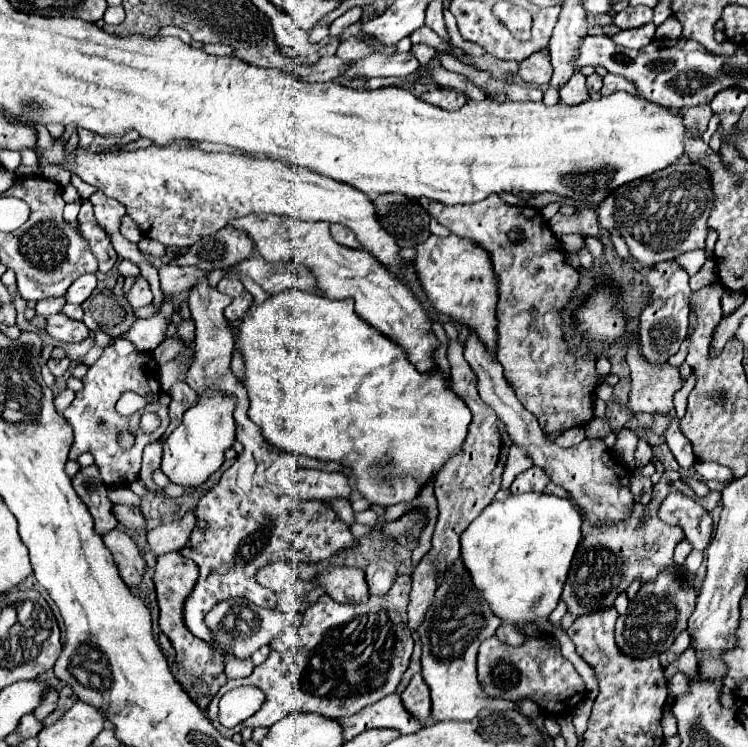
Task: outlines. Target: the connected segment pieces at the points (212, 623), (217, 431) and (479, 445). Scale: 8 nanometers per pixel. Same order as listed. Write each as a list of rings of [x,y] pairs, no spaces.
[[[229,598],[217,604],[207,616],[205,624],[213,628],[215,638],[227,648],[235,658],[249,658],[255,650],[269,644],[273,636],[277,636],[287,626],[287,616],[277,608],[261,608],[245,598]]]
[[[207,388],[197,396],[197,402],[185,410],[183,422],[169,434],[169,438],[163,444],[161,470],[171,478],[171,482],[183,486],[203,484],[215,470],[219,470],[219,466],[223,464],[223,452],[231,448],[237,440],[237,424],[233,418],[237,400],[231,394],[221,396],[221,392],[213,388]]]
[[[457,338],[449,340],[447,358],[451,364],[453,390],[469,406],[469,410],[473,412],[473,420],[469,424],[469,436],[467,436],[467,442],[463,446],[463,456],[461,454],[455,456],[455,460],[445,464],[445,468],[441,468],[435,474],[433,490],[435,490],[435,498],[439,502],[439,518],[437,518],[435,532],[431,538],[433,540],[431,550],[423,556],[423,560],[419,562],[415,572],[411,574],[413,590],[411,590],[411,602],[407,608],[411,630],[417,630],[417,626],[421,624],[421,618],[425,616],[425,612],[433,600],[433,592],[437,588],[437,576],[441,572],[445,572],[445,568],[449,568],[459,558],[459,554],[461,554],[461,542],[459,540],[461,540],[463,530],[483,512],[485,506],[491,504],[491,500],[499,492],[503,466],[505,466],[505,460],[509,454],[509,446],[511,446],[511,440],[505,432],[505,426],[501,424],[501,420],[497,418],[493,408],[489,408],[481,400],[481,396],[477,392],[477,376],[471,370],[471,366],[467,364],[467,360],[463,356],[463,344]]]

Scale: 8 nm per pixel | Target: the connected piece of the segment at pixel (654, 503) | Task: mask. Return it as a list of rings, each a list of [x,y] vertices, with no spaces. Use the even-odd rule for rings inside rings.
[[[667,470],[661,480],[653,486],[653,498],[647,506],[635,504],[633,514],[627,520],[621,520],[617,524],[605,524],[605,526],[591,526],[583,516],[583,542],[579,544],[569,578],[563,588],[563,600],[567,604],[567,610],[573,616],[583,616],[585,612],[593,612],[593,608],[607,608],[613,604],[615,596],[635,580],[641,578],[641,582],[653,580],[657,572],[673,564],[673,548],[677,542],[685,538],[683,528],[663,524],[657,518],[659,502],[673,490],[681,490],[683,494],[695,498],[703,508],[709,512],[715,510],[721,502],[721,492],[709,492],[705,498],[695,496],[695,492],[683,482],[683,476],[677,470]]]

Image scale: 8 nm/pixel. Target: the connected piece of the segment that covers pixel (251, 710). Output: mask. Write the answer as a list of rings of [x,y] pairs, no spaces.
[[[239,686],[225,692],[219,700],[219,722],[225,728],[235,728],[245,718],[253,716],[261,708],[265,694],[255,686]]]

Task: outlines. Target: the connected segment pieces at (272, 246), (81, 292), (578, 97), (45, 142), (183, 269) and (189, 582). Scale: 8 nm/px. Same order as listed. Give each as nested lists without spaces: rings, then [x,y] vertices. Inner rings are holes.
[[[247,214],[243,218],[231,220],[229,226],[247,232],[255,242],[255,252],[265,262],[301,262],[317,280],[317,288],[323,292],[323,296],[333,300],[353,298],[357,302],[357,314],[373,328],[401,344],[401,348],[407,352],[407,358],[417,366],[419,372],[427,372],[435,366],[431,354],[439,342],[431,330],[429,314],[421,308],[419,300],[413,296],[407,284],[403,284],[389,268],[377,262],[373,254],[337,244],[331,238],[329,222],[301,222],[277,214]]]
[[[95,274],[79,276],[79,278],[69,286],[65,298],[67,298],[67,302],[83,304],[83,302],[91,296],[91,292],[95,290],[95,286],[97,286],[97,278],[95,278]]]
[[[577,70],[569,78],[569,82],[559,90],[559,94],[561,94],[561,102],[563,104],[569,104],[569,106],[581,104],[581,102],[585,102],[589,98],[587,86],[585,86],[585,76],[581,74],[581,70]]]
[[[34,123],[34,127],[38,130],[38,141],[37,144],[43,148],[47,149],[52,146],[54,139],[50,136],[46,126],[42,123]]]
[[[167,264],[159,268],[159,280],[161,280],[161,290],[165,294],[175,294],[183,290],[191,290],[197,280],[207,278],[209,272],[193,268],[193,266],[177,266],[177,264]]]
[[[175,550],[175,552],[161,554],[157,558],[153,582],[155,582],[155,588],[157,588],[157,602],[159,602],[159,610],[161,610],[159,612],[159,626],[161,626],[163,634],[171,640],[171,644],[173,644],[173,648],[177,652],[177,658],[175,658],[175,678],[183,686],[183,690],[189,694],[189,698],[201,710],[207,710],[211,698],[225,684],[227,676],[223,672],[225,656],[219,650],[215,650],[209,642],[193,636],[189,632],[189,628],[185,626],[185,620],[183,620],[185,600],[193,592],[193,588],[197,584],[197,576],[199,576],[197,564],[193,564],[193,560],[185,558],[181,554],[181,550]]]

